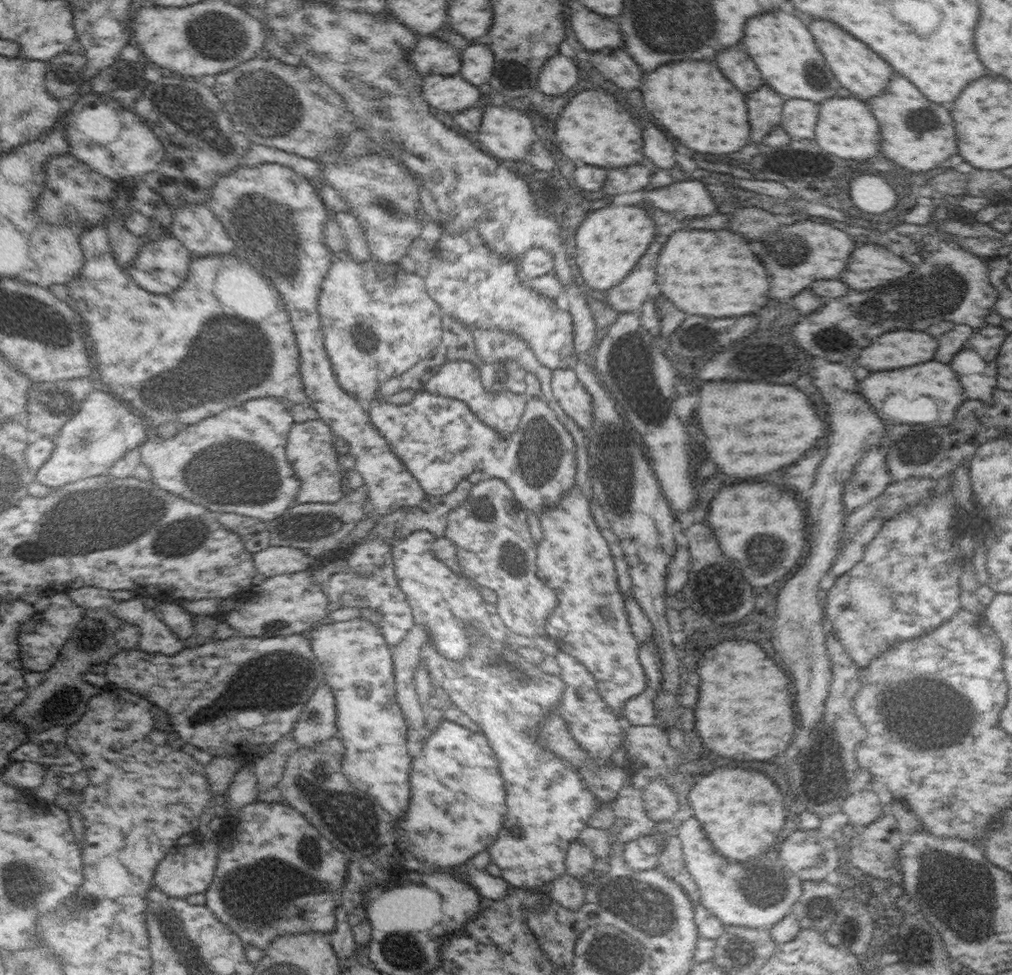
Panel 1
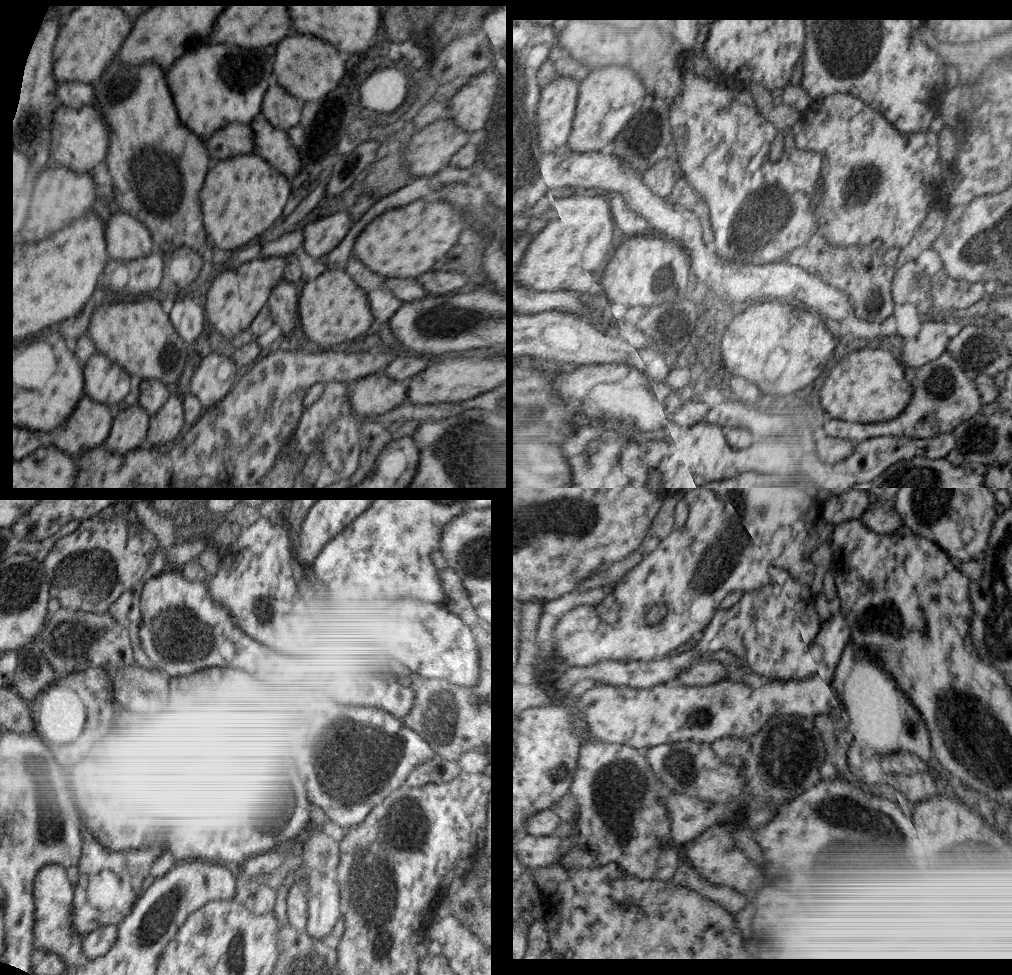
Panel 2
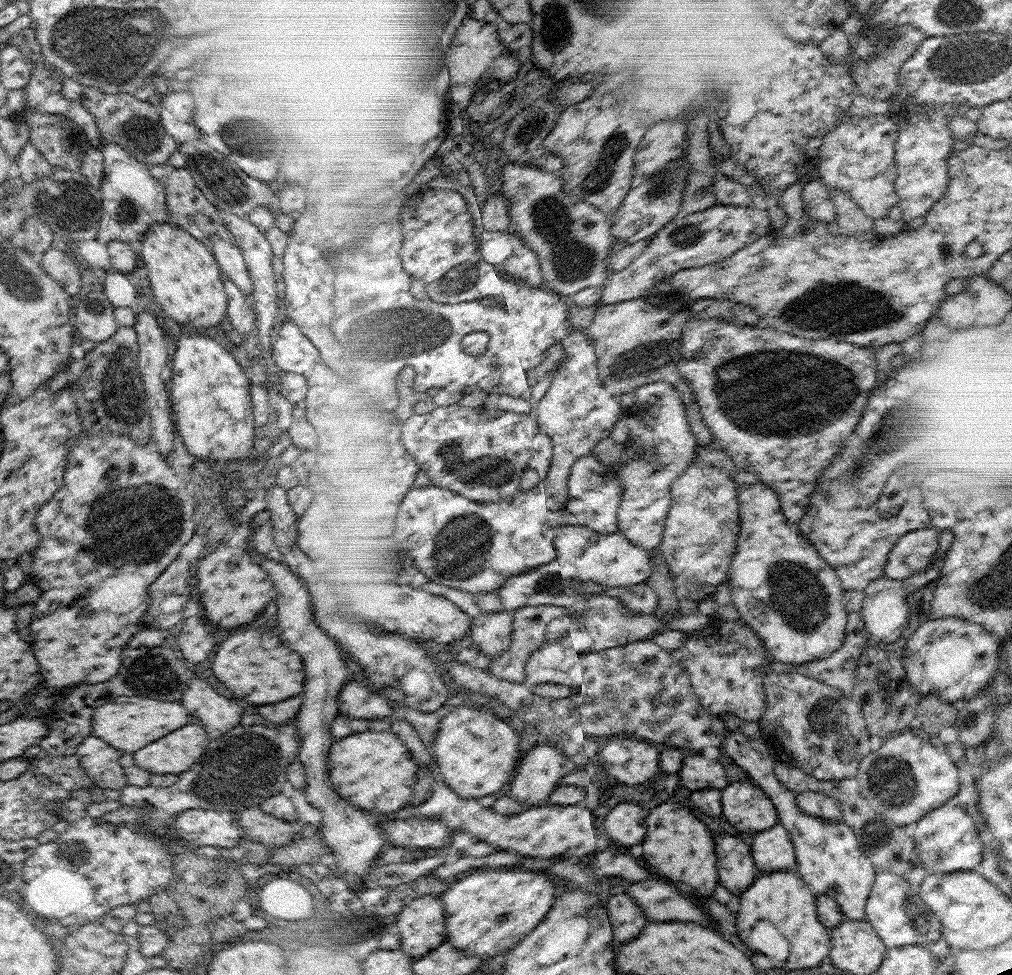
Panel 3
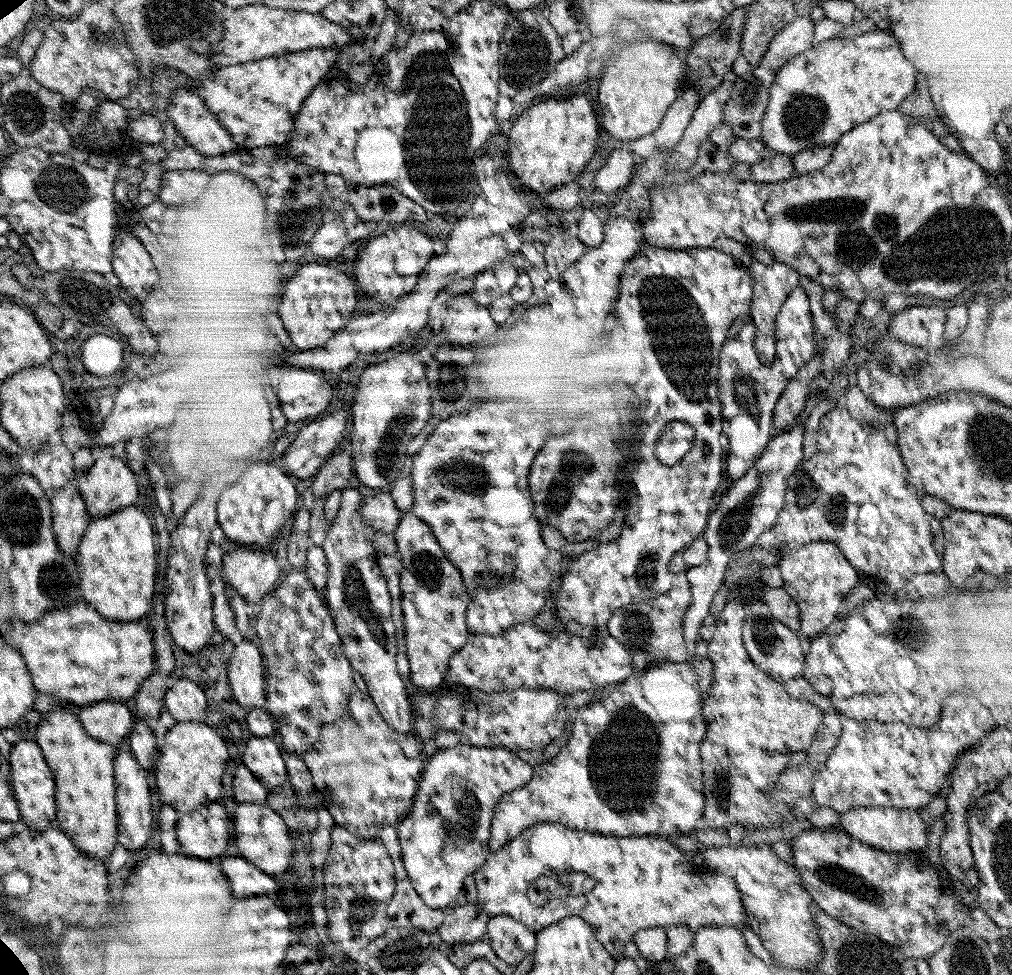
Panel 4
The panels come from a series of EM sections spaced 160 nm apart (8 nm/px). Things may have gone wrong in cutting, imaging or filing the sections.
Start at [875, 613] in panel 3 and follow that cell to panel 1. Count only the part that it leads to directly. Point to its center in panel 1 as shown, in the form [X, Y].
[200, 229]

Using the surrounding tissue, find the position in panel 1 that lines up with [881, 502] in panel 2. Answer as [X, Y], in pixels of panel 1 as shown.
[588, 908]

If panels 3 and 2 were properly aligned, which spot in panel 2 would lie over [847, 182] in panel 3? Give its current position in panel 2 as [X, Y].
[478, 930]

